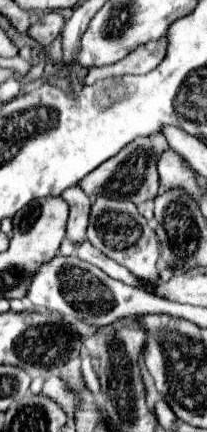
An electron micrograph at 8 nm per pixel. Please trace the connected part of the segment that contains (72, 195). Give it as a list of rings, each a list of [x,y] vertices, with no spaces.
[[[70,187],[62,193],[62,197],[68,201],[70,205],[70,217],[68,217],[68,231],[66,231],[66,237],[72,241],[72,243],[82,243],[86,239],[86,225],[88,225],[88,219],[90,219],[90,205],[92,205],[92,199],[82,193],[80,187]]]

